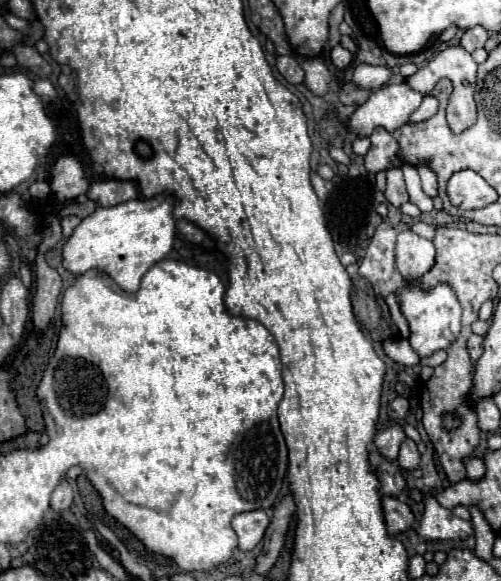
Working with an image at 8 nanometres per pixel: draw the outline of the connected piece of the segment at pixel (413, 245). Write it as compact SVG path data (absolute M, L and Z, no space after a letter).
M412 230L398 234L396 242L396 266L406 282L414 282L418 276L430 270L434 264L434 244L426 238L420 238Z

